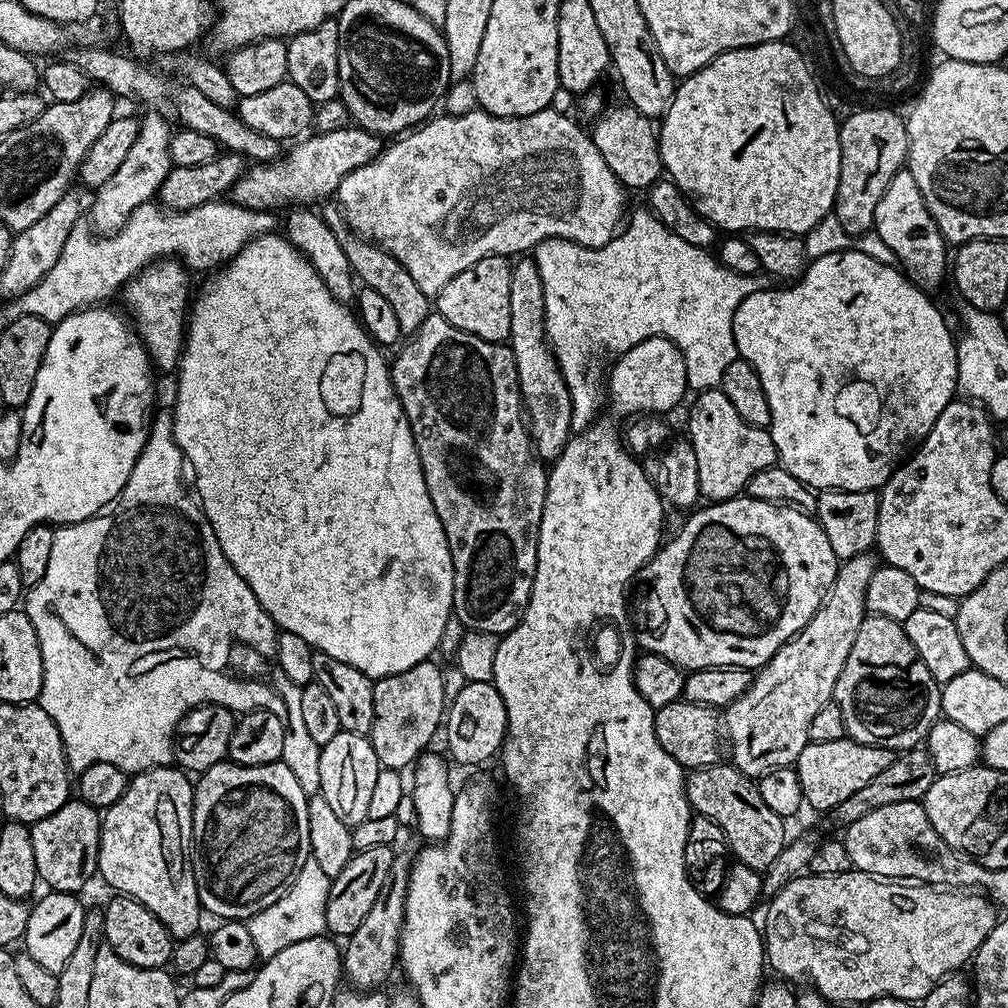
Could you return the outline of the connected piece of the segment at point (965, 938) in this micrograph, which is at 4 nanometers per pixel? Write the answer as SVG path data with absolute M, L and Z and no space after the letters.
M855 870L834 874L833 876L818 876L815 874L799 876L791 880L786 886L782 886L780 893L771 897L767 903L768 913L764 916L764 924L762 920L767 967L771 971L773 968L780 975L777 977L788 982L808 980L804 982L807 982L828 1000L832 1000L837 1006L860 1003L860 1005L863 1005L869 1000L875 1000L877 996L893 996L899 1000L913 1002L923 1001L924 996L930 994L930 990L934 990L934 986L938 981L946 976L953 975L957 970L960 970L960 967L967 960L969 963L975 957L976 951L980 949L982 942L990 934L990 930L994 930L994 926L998 922L998 915L996 916L996 912L998 913L997 905L993 904L983 894L973 894L968 890L941 890L939 887L919 882L889 882L883 878L871 876L868 872L857 872Z

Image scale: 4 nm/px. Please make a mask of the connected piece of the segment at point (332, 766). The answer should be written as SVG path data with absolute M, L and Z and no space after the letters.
M341 731L330 738L320 749L318 774L320 775L319 795L330 802L334 814L342 818L350 826L361 824L368 819L370 797L374 791L374 781L377 780L381 767L378 754L374 754L374 746L368 736L359 736L353 732Z

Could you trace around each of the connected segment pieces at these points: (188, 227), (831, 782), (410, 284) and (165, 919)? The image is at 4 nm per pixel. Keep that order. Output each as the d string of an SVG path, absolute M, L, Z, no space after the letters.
M221 198L185 212L165 210L159 203L149 202L138 206L127 222L111 234L96 235L87 223L81 222L70 230L58 262L50 266L47 274L30 290L7 301L3 319L33 316L55 326L83 308L111 301L108 299L115 292L117 295L145 266L161 258L179 258L192 270L215 269L231 260L254 238L269 235L278 224L272 216L271 211L243 208L231 199Z
M843 739L838 742L810 742L798 754L795 770L802 786L804 804L817 808L821 814L846 801L852 794L874 781L882 770L890 766L894 753L882 746L866 746L857 740Z
M328 202L323 205L323 208L322 217L330 230L337 236L349 266L352 268L353 277L363 287L378 290L378 294L382 294L382 298L386 298L386 302L390 302L394 315L398 317L401 333L415 334L422 326L422 322L426 322L426 318L433 311L433 301L426 294L422 294L418 282L414 282L414 278L410 278L410 274L406 274L406 270L402 266L402 262L398 262L398 258L394 258L388 252L383 252L371 240L357 236L349 228L348 223L344 221L344 213L340 211L339 203Z
M165 766L137 772L129 779L126 790L114 806L103 813L98 850L99 879L104 879L117 893L134 898L166 926L177 941L198 932L202 909L192 869L192 793L194 784L179 767Z

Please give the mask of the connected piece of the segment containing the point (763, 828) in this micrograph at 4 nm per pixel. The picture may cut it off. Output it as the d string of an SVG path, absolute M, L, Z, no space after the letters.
M717 762L709 768L693 768L684 781L684 794L688 805L698 816L710 818L726 834L729 853L739 863L750 866L761 874L782 854L786 843L785 817L774 814L762 799L759 783L742 774L730 762Z

